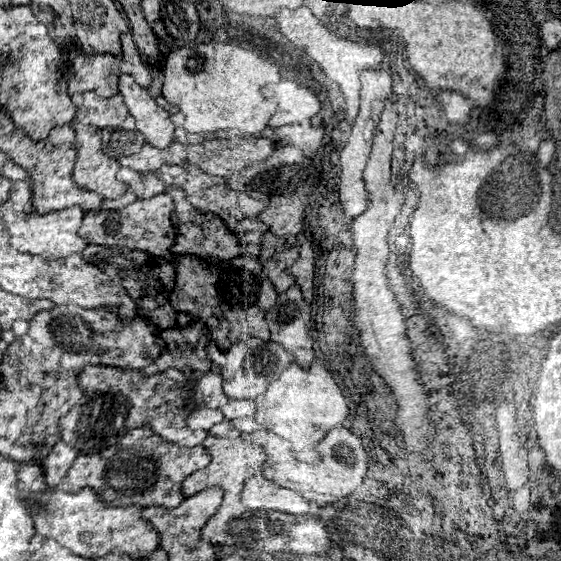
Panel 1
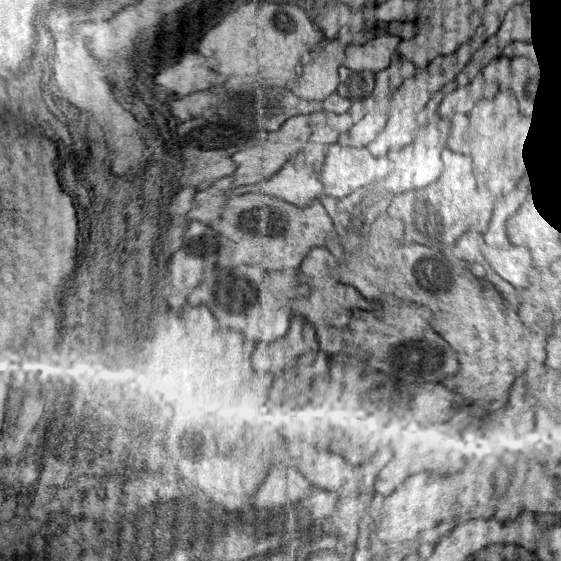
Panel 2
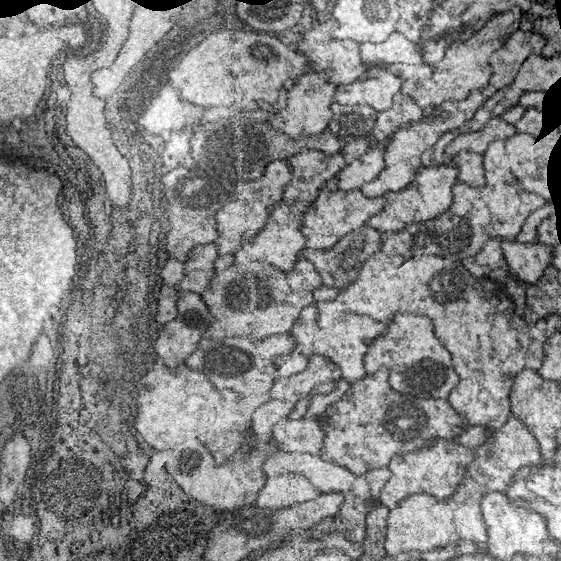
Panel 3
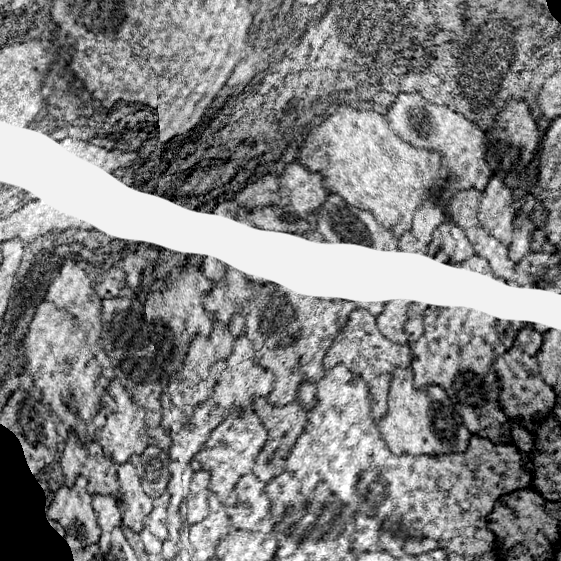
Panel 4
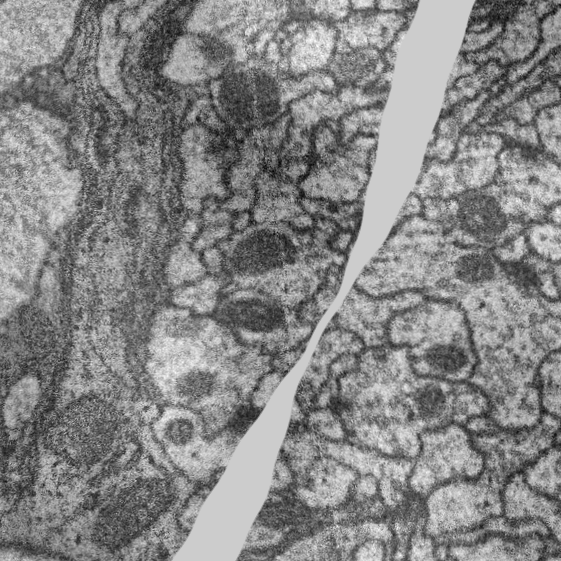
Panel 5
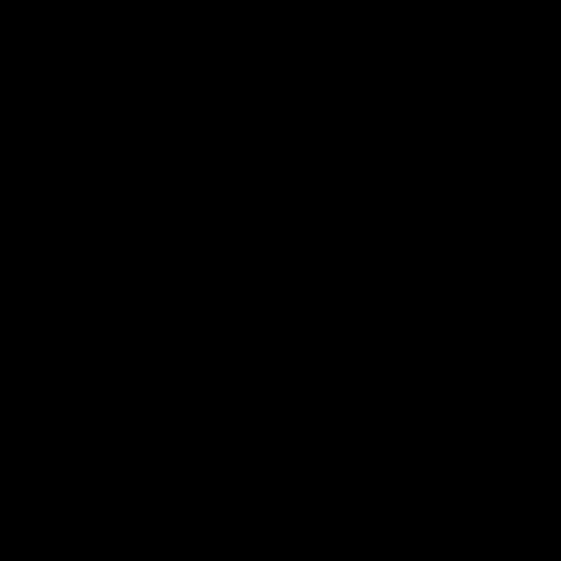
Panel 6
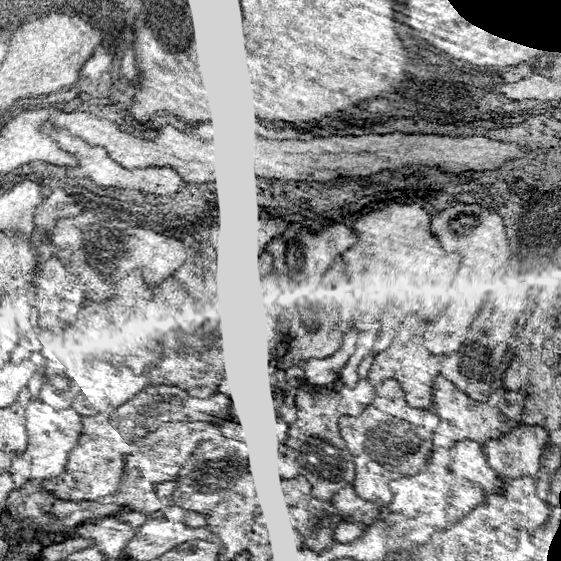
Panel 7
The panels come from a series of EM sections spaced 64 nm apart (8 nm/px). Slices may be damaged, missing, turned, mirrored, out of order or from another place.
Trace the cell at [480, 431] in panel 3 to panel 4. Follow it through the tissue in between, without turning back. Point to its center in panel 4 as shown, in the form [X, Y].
[523, 439]

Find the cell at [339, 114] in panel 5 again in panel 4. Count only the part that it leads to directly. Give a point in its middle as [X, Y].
[239, 387]

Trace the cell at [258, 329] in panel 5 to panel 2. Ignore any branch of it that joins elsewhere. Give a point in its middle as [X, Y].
[259, 302]

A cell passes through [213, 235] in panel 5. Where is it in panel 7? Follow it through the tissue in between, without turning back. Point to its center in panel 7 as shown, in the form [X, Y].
[203, 277]

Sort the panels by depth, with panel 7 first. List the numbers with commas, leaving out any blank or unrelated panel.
7, 1, 2, 3, 4, 5

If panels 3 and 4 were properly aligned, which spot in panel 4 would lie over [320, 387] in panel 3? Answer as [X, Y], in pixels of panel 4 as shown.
[407, 315]

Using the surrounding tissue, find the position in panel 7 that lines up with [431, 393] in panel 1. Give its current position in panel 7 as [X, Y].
[433, 134]

